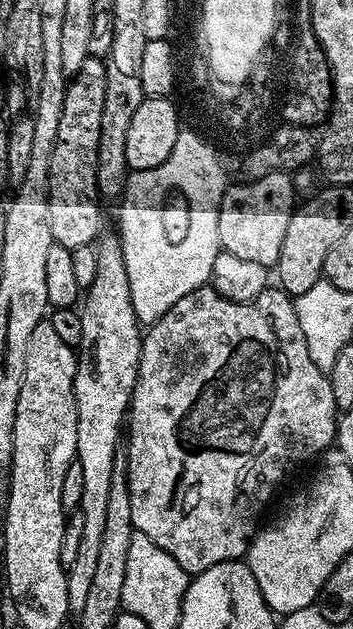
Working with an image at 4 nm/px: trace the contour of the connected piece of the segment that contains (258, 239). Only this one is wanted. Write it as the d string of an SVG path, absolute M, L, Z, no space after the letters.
M274 170L259 179L243 180L240 186L228 185L223 192L217 216L217 232L220 247L226 253L238 256L240 260L249 260L256 264L274 267L277 256L281 256L281 243L285 240L285 231L289 228L291 215L297 209L295 202L295 186L291 183L292 175L285 170Z

